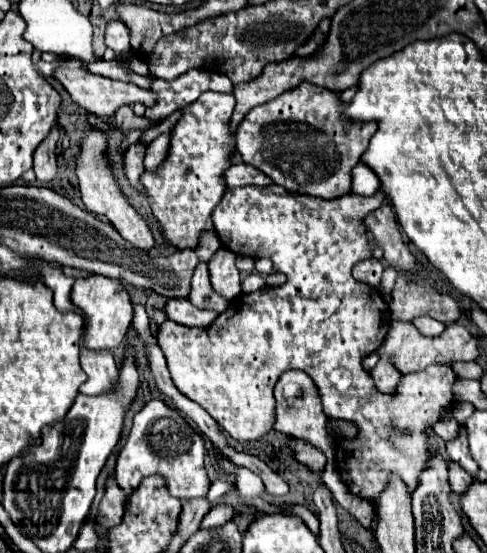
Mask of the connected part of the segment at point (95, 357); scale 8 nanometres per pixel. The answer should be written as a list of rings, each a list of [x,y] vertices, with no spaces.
[[[80,348],[80,366],[88,374],[88,380],[80,388],[82,394],[98,396],[112,388],[118,374],[112,352],[90,352]]]

